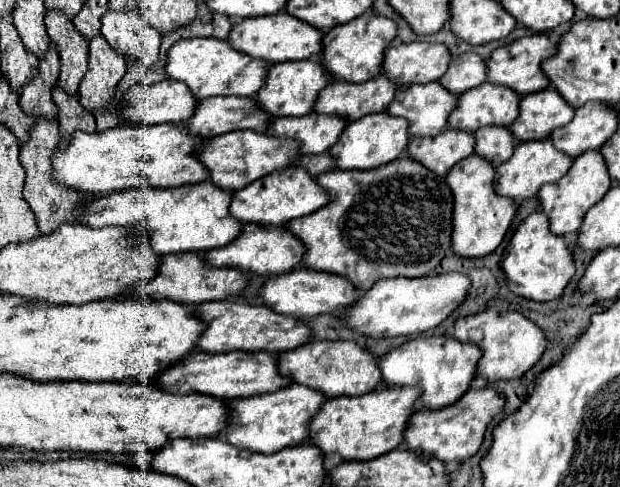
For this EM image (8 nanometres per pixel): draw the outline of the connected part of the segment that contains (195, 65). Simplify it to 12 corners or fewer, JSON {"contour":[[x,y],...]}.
{"contour":[[217,38],[179,40],[165,74],[209,96],[251,98],[267,64]]}

